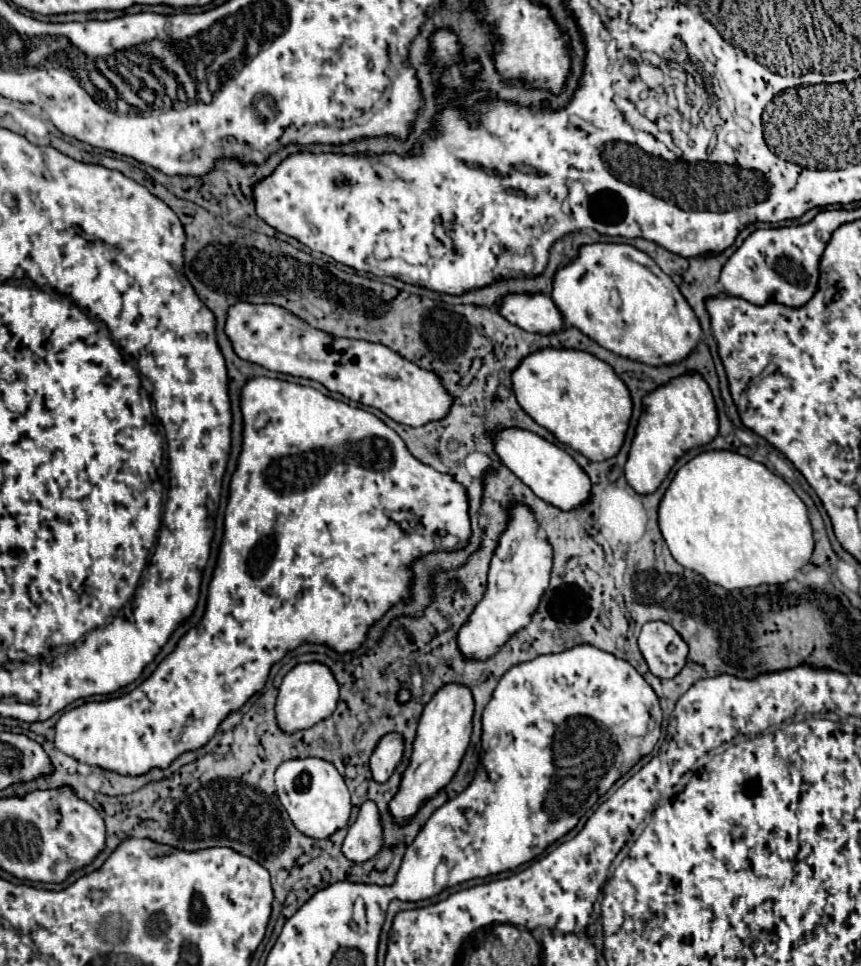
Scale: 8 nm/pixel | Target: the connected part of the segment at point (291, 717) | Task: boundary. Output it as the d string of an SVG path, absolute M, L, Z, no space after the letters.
M317 661L299 663L283 677L275 713L279 717L279 725L283 725L287 733L293 733L295 729L307 729L319 723L321 719L329 717L337 707L337 699L339 699L339 685L335 681L333 671L327 665Z

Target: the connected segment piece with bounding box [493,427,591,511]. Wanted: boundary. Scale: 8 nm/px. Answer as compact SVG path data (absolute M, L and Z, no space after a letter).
M517 427L495 431L493 449L495 449L495 455L503 461L503 465L511 469L543 501L551 501L551 505L559 505L559 509L569 511L589 499L591 483L589 483L587 473L579 469L579 465L573 461L573 457L567 451L545 441L537 433L517 429Z

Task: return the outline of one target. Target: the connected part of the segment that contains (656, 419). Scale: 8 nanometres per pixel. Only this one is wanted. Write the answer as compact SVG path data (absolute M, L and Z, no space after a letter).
M685 373L669 379L665 385L647 393L643 405L645 409L637 421L625 463L625 477L637 493L651 493L661 485L673 463L685 451L707 445L717 435L719 421L713 395L701 373Z

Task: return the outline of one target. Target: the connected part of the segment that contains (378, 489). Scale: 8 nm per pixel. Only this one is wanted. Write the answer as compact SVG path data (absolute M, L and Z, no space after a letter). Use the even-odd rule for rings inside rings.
M269 377L247 379L241 389L239 401L241 401L241 413L243 413L243 445L241 445L235 473L229 483L225 529L223 529L223 539L219 545L217 565L213 569L213 577L211 577L209 591L207 591L205 615L193 629L189 629L179 639L177 647L155 667L151 677L145 679L137 689L133 689L131 693L125 693L121 697L107 699L107 701L87 701L71 711L65 711L59 717L59 721L55 725L55 741L53 743L59 751L63 751L65 755L71 755L73 759L77 759L81 763L111 769L111 771L117 771L119 775L143 775L151 767L159 767L159 769L169 767L169 763L175 757L179 757L183 751L193 751L193 749L199 749L201 745L205 745L213 737L219 723L231 711L239 711L253 693L261 691L265 687L271 665L277 663L279 659L283 659L283 655L289 649L295 649L297 645L311 641L311 643L327 643L329 647L337 649L339 653L355 651L363 643L367 627L373 625L377 619L381 619L383 613L393 603L409 597L411 573L407 571L407 565L419 555L425 555L425 553L431 553L437 549L449 549L443 539L445 535L451 537L453 549L461 547L461 543L465 543L469 537L467 495L465 495L463 485L453 481L451 475L435 473L435 469L431 469L429 465L415 461L415 457L411 457L409 449L403 445L401 437L393 429L389 429L383 421L379 421L375 415L371 415L369 411L349 407L337 399L329 399L327 395L323 395L321 391L317 391L313 387L303 387L303 385L269 379ZM259 415L265 415L265 423L263 423L263 427L255 429L255 417L259 417ZM399 509L411 509L417 517L429 519L429 539L423 535L405 535L403 527L395 525L393 521L389 521L383 515L383 511L399 511Z

